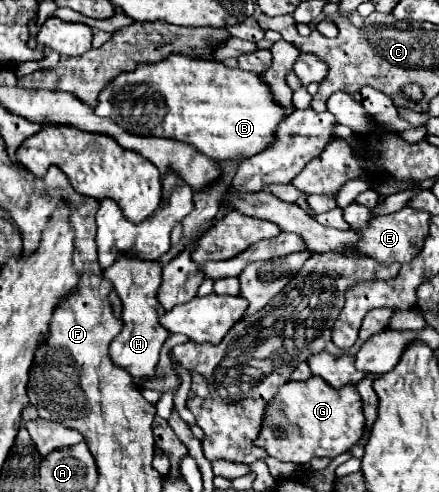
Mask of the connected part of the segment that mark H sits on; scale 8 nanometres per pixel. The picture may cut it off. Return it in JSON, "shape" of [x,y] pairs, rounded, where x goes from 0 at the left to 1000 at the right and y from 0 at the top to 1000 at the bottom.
{"shape":[[[273,522],[246,551],[237,551],[237,563],[260,579],[260,591],[278,608],[278,673],[251,697],[246,722],[255,738],[287,750],[301,762],[305,783],[323,791],[323,778],[342,774],[355,762],[364,709],[387,681],[364,661],[374,624],[364,624],[355,608],[355,591],[369,567],[369,543],[360,530],[314,530],[305,522]]]}

